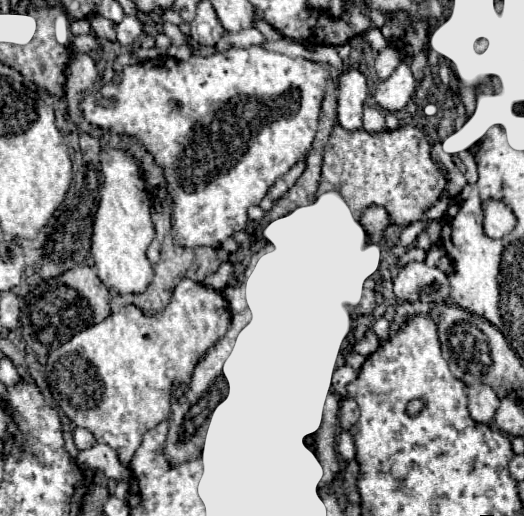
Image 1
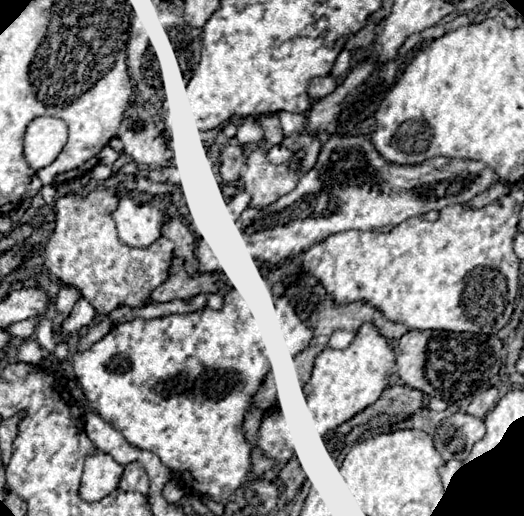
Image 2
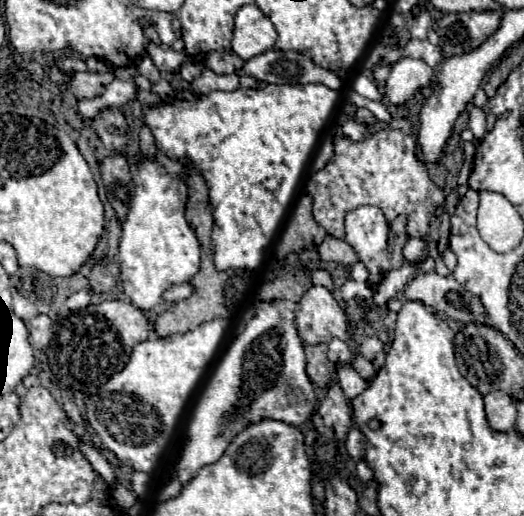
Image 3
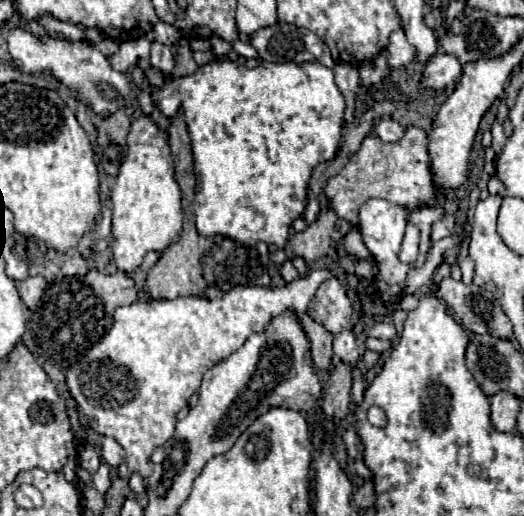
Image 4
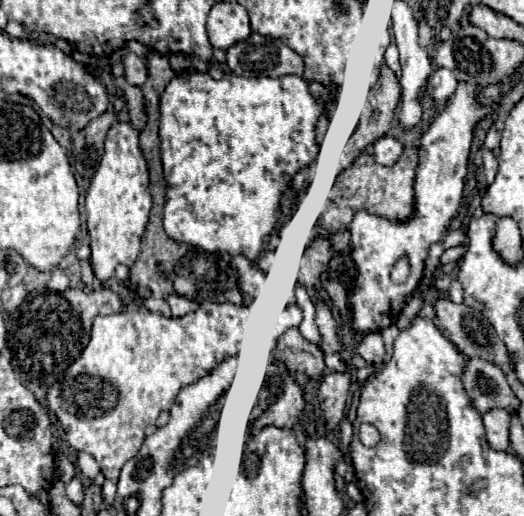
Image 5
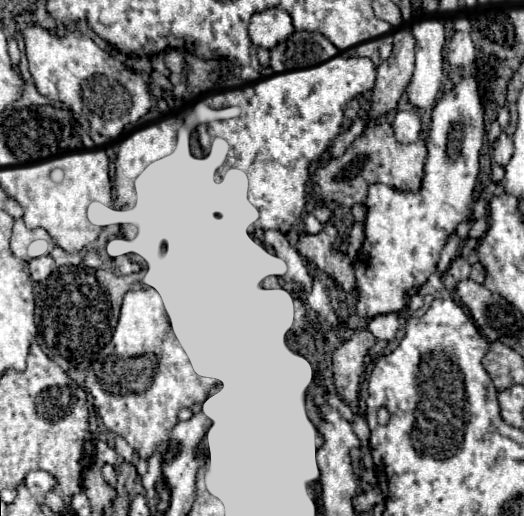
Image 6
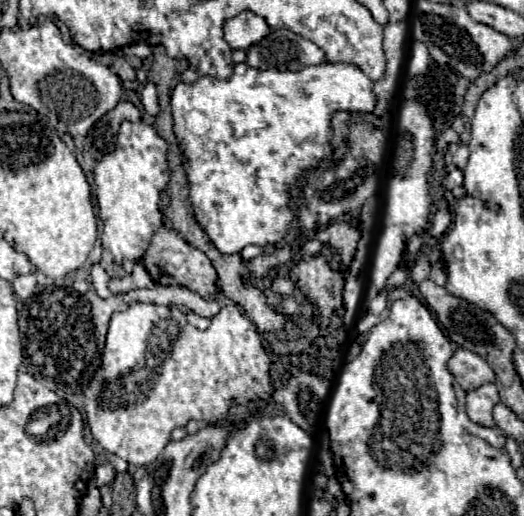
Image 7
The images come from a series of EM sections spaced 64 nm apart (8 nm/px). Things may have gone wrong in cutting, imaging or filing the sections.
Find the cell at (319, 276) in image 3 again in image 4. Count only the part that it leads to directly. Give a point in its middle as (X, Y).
(132, 385)

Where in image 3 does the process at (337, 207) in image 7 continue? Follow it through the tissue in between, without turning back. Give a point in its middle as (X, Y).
(385, 171)

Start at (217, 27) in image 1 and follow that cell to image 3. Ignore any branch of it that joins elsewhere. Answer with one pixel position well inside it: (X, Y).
(221, 65)

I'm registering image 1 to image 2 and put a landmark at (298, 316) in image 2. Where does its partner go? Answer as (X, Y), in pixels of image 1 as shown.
(201, 241)

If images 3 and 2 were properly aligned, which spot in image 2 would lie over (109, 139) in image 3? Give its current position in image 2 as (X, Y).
(271, 502)

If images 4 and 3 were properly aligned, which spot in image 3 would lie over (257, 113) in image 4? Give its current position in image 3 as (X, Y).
(266, 140)

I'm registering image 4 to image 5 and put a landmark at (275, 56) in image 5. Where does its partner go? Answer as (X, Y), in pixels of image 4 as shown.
(303, 43)

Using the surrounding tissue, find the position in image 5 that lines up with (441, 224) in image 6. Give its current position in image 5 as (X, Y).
(424, 246)

